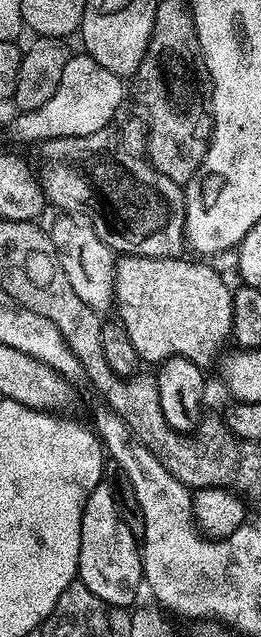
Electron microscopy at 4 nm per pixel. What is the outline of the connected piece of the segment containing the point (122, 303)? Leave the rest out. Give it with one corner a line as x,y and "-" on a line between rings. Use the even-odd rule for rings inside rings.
122,255
117,262
117,277
113,287
115,312
121,315
119,324
125,329
131,346
135,346
138,361
145,360
152,366
159,366
172,356
182,356
195,362
202,370
221,352
225,339
233,331
233,292
224,275
213,269
212,263
185,261
185,258
164,256

